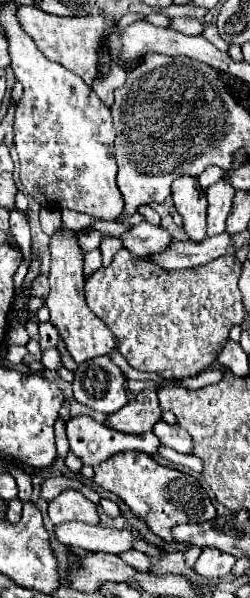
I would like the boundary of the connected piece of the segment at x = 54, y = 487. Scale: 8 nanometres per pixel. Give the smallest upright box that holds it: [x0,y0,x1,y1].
[40,475,98,503]

